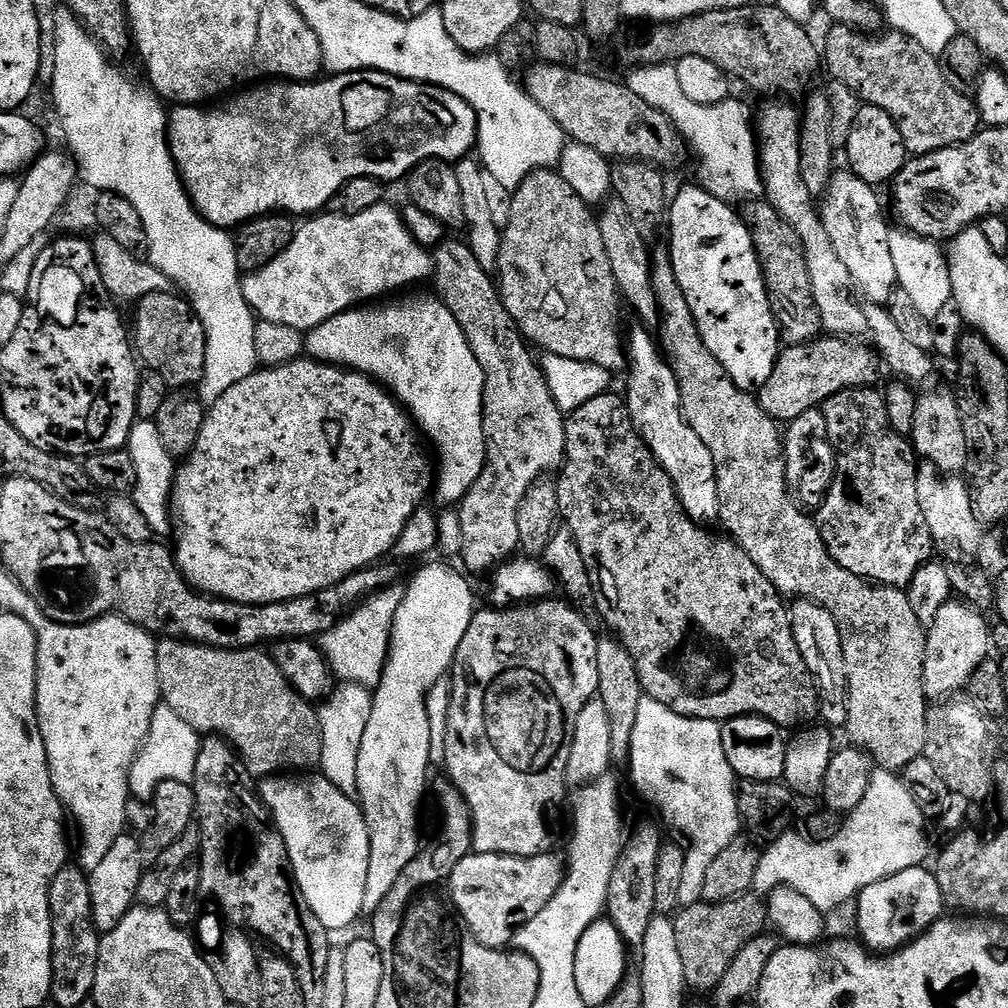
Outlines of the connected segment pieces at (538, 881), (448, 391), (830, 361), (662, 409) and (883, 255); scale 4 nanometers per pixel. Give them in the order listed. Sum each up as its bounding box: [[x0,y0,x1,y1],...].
[[450,851,566,949],[306,295,484,505],[758,338,881,422],[624,331,720,526],[818,170,898,306]]

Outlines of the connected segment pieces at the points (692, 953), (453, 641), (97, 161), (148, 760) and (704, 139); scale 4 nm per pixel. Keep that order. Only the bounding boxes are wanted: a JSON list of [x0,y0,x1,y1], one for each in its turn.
[[674,894,769,994],[357,564,478,918],[50,6,258,406],[128,703,202,802],[626,64,765,205]]

